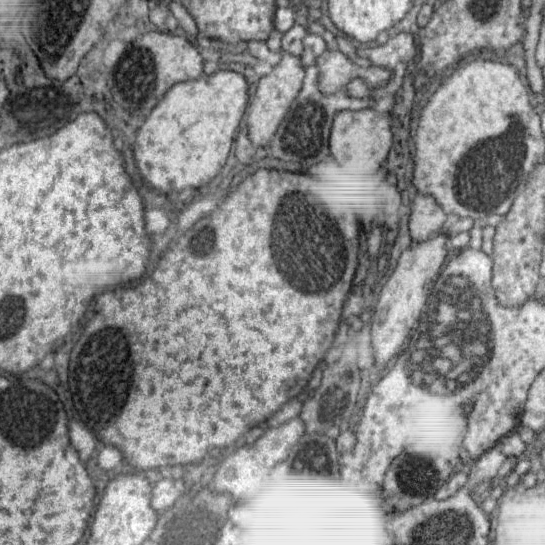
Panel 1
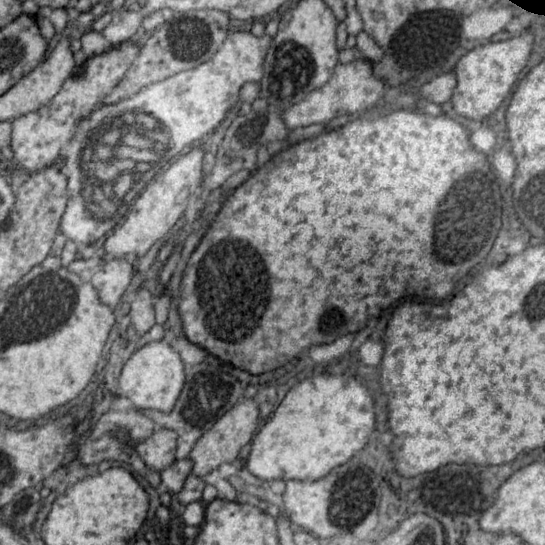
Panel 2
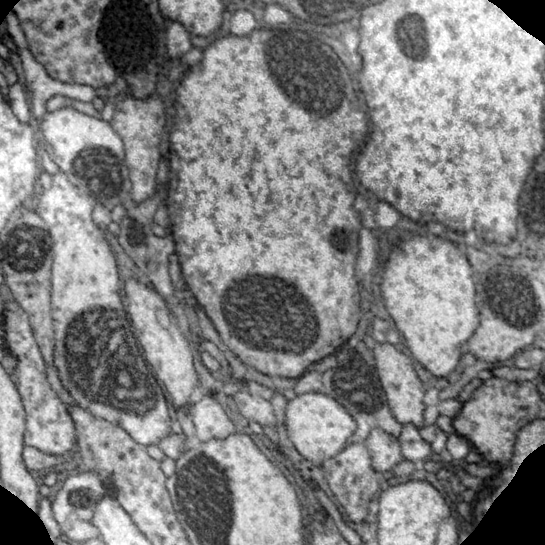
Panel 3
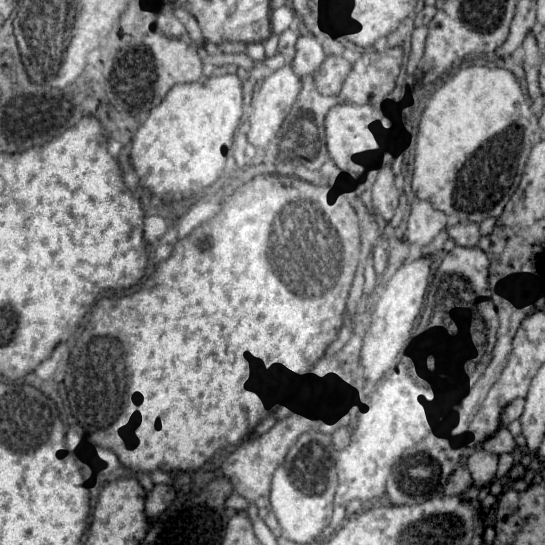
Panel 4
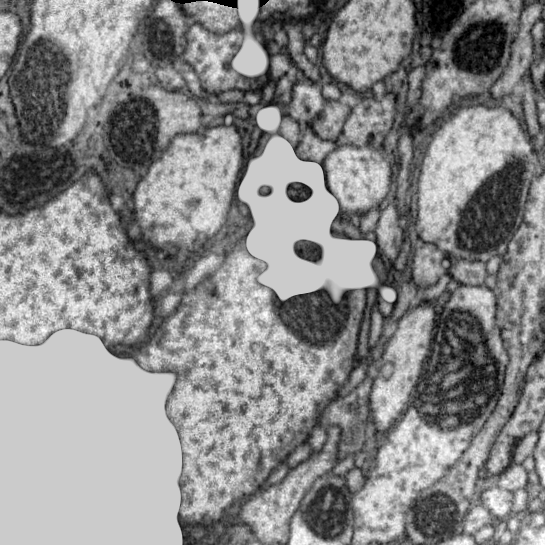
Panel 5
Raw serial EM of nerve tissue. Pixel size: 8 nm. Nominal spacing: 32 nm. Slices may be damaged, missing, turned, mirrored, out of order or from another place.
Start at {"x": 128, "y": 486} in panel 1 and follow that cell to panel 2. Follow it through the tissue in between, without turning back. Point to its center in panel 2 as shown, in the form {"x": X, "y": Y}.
{"x": 486, "y": 74}

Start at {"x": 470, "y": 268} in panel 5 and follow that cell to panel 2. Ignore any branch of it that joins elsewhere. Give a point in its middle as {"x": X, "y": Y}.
{"x": 68, "y": 254}

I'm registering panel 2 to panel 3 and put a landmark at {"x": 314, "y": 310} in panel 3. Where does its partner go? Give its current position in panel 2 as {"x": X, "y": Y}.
{"x": 257, "y": 326}

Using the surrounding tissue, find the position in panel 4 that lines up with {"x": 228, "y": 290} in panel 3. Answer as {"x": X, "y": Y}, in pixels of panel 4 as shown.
{"x": 315, "y": 294}

